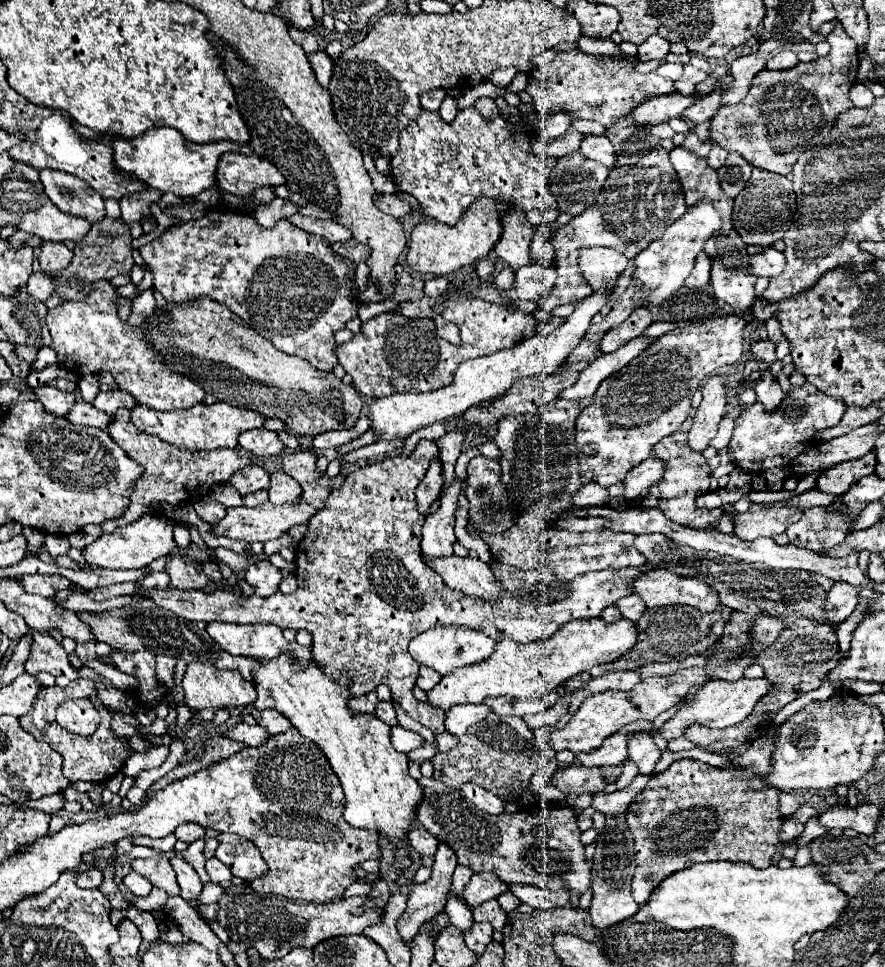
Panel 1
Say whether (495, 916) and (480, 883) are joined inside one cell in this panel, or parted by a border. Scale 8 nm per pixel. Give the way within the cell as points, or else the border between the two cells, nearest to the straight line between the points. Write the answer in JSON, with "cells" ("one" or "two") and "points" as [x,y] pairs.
{"cells":"two","points":[[472,909],[475,908],[475,906],[480,906],[481,904],[488,902],[489,900],[497,899]]}

